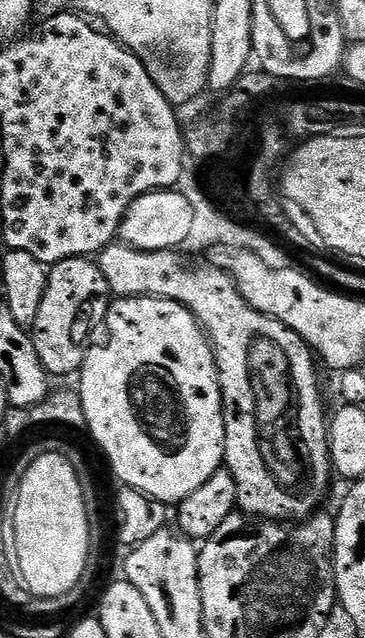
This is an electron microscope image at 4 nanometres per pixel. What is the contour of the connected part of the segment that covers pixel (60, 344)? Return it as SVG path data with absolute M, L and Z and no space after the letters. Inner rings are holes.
M85 257L51 264L46 293L42 297L42 306L38 308L38 321L34 321L30 329L34 349L49 376L75 376L79 372L88 356L96 326L107 320L109 306L108 282L102 277L99 262Z

